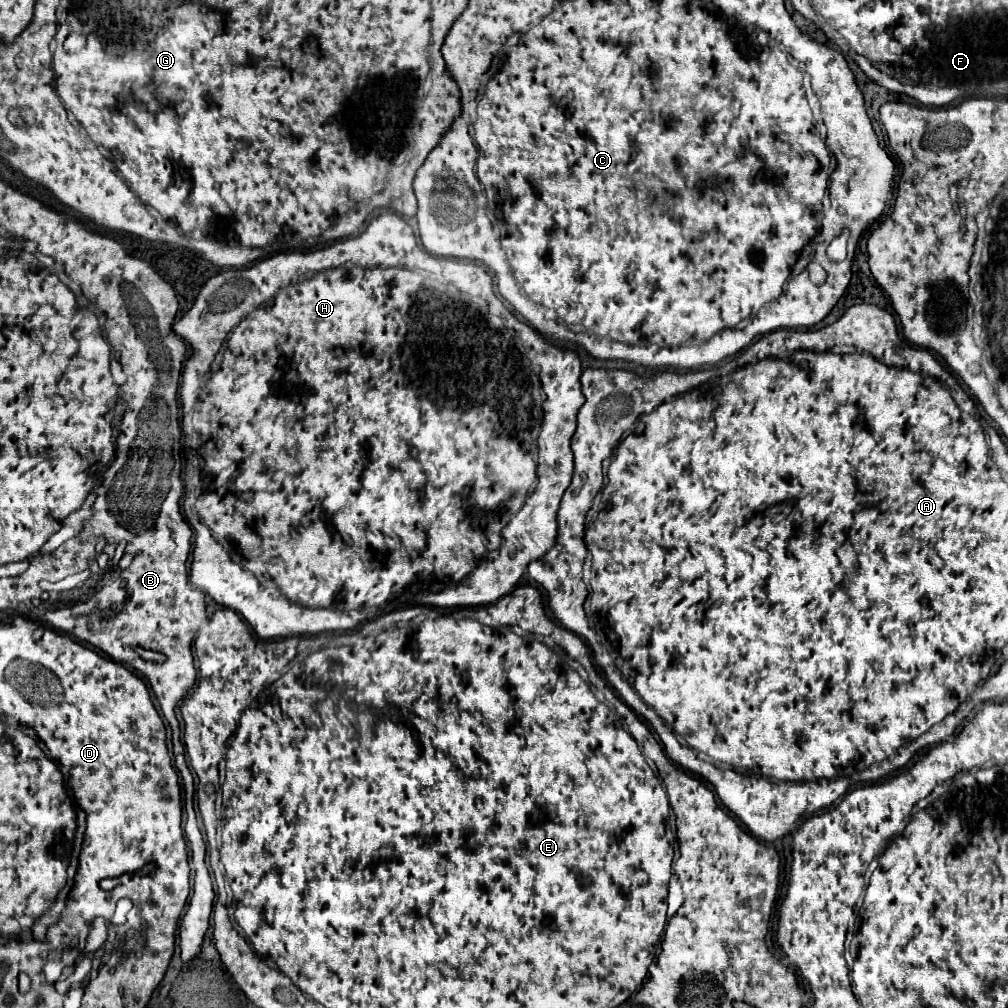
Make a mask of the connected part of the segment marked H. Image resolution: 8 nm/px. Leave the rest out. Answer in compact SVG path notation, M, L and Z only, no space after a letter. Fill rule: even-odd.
M388 210L376 216L366 226L366 230L356 238L336 240L324 248L310 252L278 252L250 268L222 270L202 286L194 306L174 324L174 332L180 338L184 338L192 348L192 354L184 364L179 388L182 407L181 428L184 437L184 454L186 454L184 486L190 488L194 496L198 496L194 504L196 510L186 509L184 499L182 505L186 520L194 532L190 582L196 588L204 590L206 594L210 594L218 604L240 612L246 618L246 622L252 626L256 636L262 640L278 638L278 636L314 636L322 632L356 630L366 620L366 612L362 612L362 608L384 608L390 602L394 602L392 606L396 608L396 600L400 604L398 610L412 606L428 606L428 604L440 608L484 606L496 602L500 596L506 596L524 574L528 562L542 558L556 542L558 504L572 480L570 438L576 430L576 414L584 404L584 396L580 392L580 374L582 374L580 358L572 350L548 344L548 340L542 338L538 331L517 320L494 294L492 275L485 266L472 260L430 256L422 244L420 228L413 227L408 226L402 220L402 216ZM308 272L312 274L316 272L316 276L308 276L308 280L298 280L302 274ZM444 336L446 338L452 336L454 342L466 342L466 350L470 350L470 362L438 360L436 356L438 350L448 350L446 346L454 346L454 342L448 344L448 340L442 340ZM394 340L400 346L398 352L404 354L404 360L394 360ZM536 474L538 474L538 484L530 494L530 488L536 482ZM271 588L278 588L282 596L278 592L276 594L271 592ZM424 596L430 596L428 604Z

